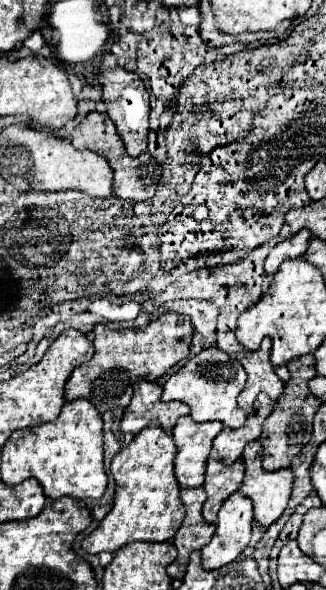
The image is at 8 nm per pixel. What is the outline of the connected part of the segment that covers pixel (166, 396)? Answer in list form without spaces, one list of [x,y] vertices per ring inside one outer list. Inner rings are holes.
[[[203,349],[191,355],[183,367],[179,367],[169,381],[163,385],[163,401],[181,401],[189,405],[191,417],[195,421],[221,421],[229,429],[239,429],[247,413],[237,407],[237,397],[243,391],[247,373],[241,363],[221,349]]]

